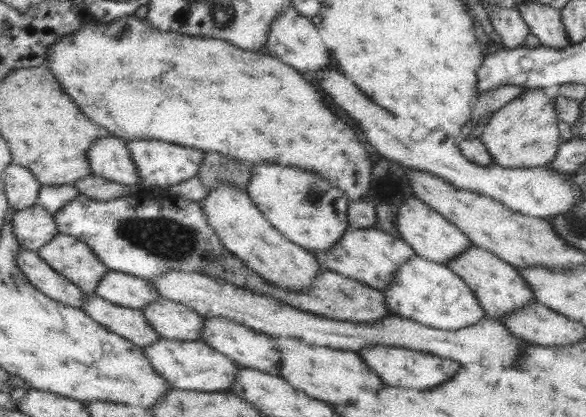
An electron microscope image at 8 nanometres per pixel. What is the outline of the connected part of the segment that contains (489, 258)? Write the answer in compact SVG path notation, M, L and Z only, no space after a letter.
M472 246L463 254L455 255L455 259L447 261L444 265L469 287L486 317L499 320L503 315L509 315L511 311L523 305L529 305L535 300L531 288L524 282L524 278L515 270L515 267L489 251Z

